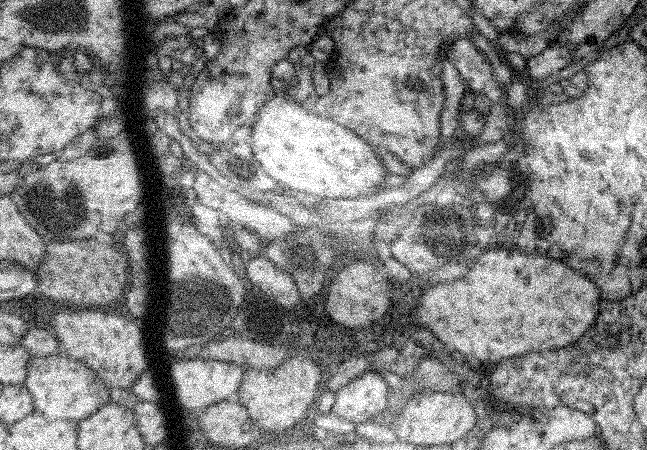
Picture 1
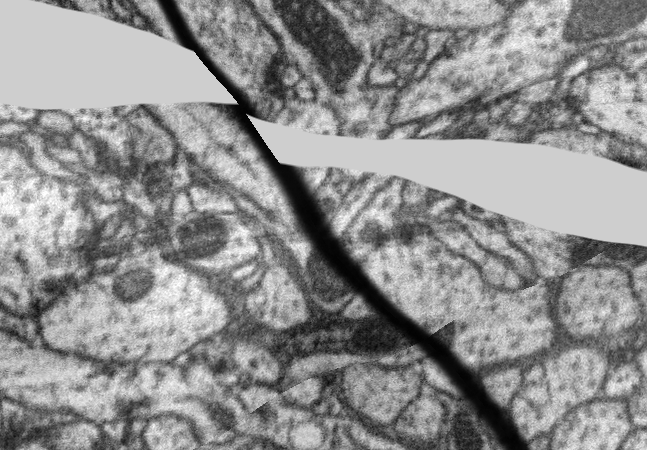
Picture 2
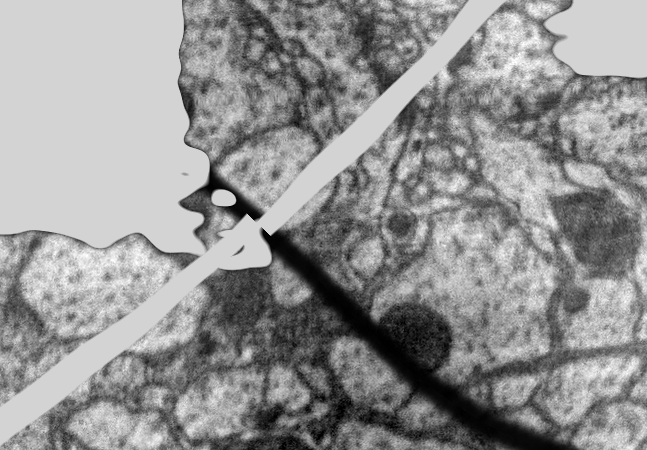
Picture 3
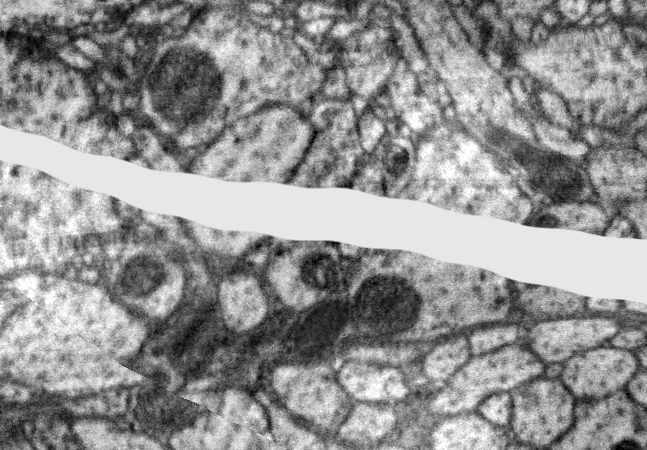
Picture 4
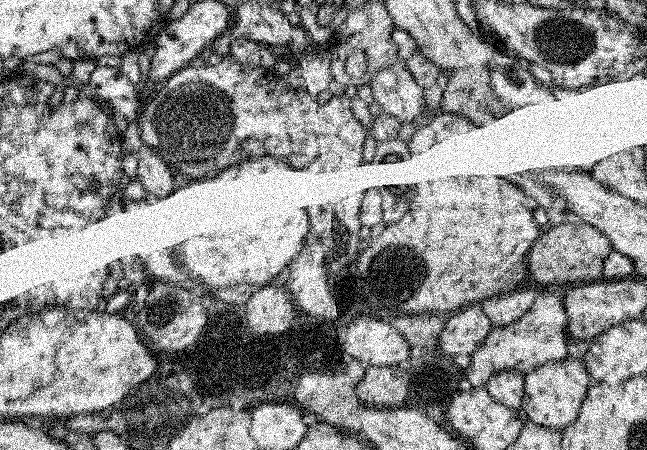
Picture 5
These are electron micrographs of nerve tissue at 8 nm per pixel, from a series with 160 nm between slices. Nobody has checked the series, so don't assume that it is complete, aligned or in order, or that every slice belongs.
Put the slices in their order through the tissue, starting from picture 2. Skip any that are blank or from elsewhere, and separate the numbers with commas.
2, 1, 3, 4, 5

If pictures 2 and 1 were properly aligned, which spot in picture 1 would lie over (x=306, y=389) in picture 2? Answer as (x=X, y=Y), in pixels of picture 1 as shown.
(x=345, y=398)

